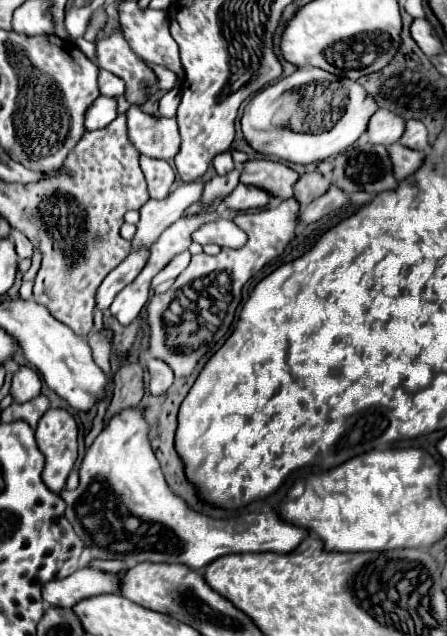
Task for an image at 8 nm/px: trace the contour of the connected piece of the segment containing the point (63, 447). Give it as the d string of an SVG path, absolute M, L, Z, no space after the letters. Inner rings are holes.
M48 409L38 427L36 443L46 455L42 481L54 493L60 493L78 459L78 425L66 409Z

